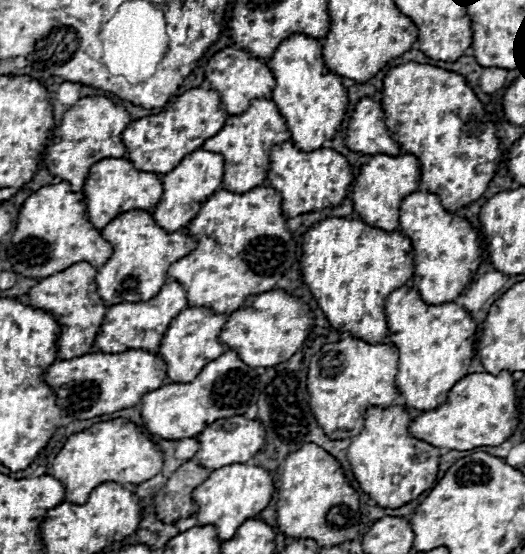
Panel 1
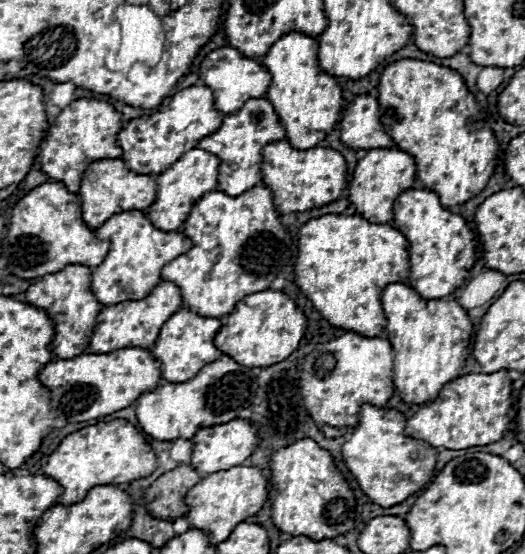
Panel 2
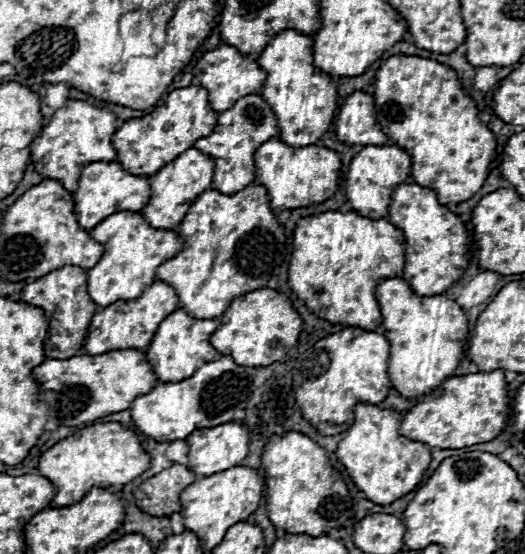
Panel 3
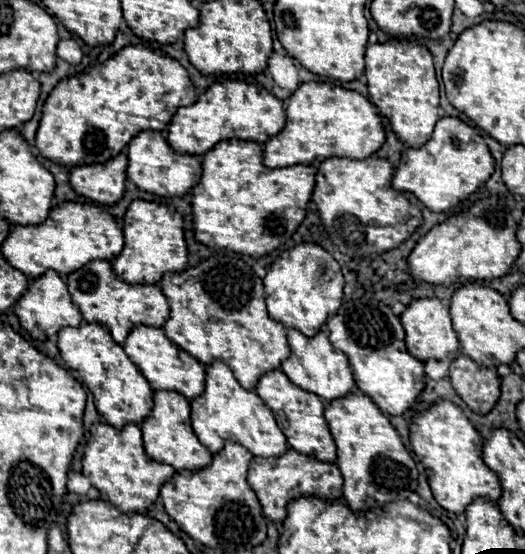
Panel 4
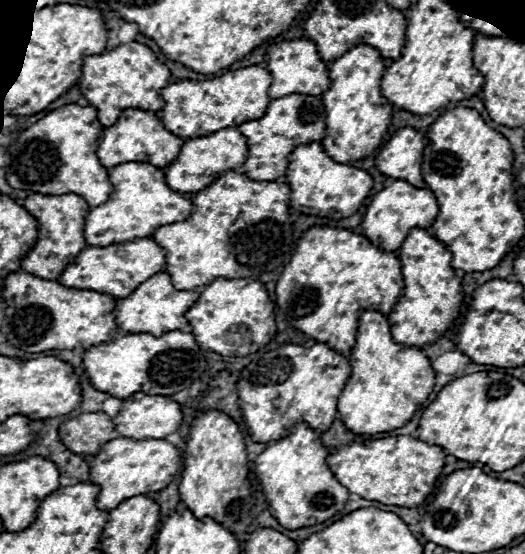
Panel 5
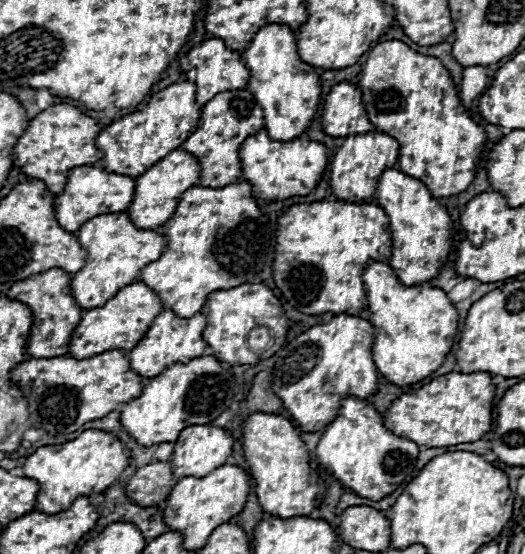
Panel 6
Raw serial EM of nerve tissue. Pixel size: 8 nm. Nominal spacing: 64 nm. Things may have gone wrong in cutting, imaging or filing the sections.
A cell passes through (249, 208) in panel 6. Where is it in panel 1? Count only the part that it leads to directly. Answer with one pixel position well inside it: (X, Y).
(244, 248)

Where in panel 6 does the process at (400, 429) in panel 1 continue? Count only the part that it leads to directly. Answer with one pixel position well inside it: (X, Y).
(367, 459)

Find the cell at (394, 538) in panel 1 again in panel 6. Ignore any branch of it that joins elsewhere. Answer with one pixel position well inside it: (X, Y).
(366, 528)

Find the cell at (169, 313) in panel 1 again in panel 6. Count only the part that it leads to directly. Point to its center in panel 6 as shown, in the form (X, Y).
(122, 323)

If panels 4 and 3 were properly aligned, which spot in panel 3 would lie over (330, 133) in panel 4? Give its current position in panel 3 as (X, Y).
(409, 338)

